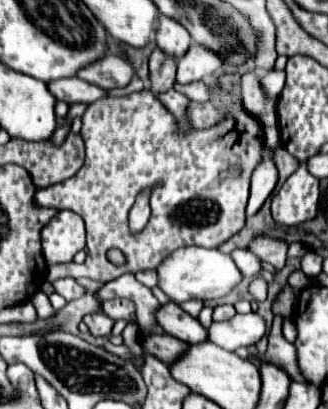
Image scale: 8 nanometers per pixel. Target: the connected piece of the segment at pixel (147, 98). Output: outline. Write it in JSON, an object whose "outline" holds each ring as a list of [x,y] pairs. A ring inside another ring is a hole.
{"outline":[[[145,88],[129,96],[103,96],[95,100],[83,114],[81,136],[85,140],[87,150],[85,164],[75,176],[39,190],[35,194],[35,204],[57,210],[73,210],[83,218],[87,230],[87,260],[82,264],[71,262],[50,266],[47,281],[52,283],[65,276],[85,276],[105,284],[109,280],[119,278],[123,272],[135,274],[147,268],[155,270],[165,256],[169,256],[181,246],[217,248],[245,226],[249,180],[255,164],[259,164],[263,128],[249,112],[245,112],[243,106],[229,104],[225,108],[225,118],[219,122],[219,126],[211,130],[179,132],[179,128],[175,128],[175,118],[163,108],[163,104],[159,104],[153,92]],[[233,166],[241,166],[241,174],[237,178],[219,178],[219,172],[229,170]],[[149,184],[157,184],[151,194],[151,218],[141,232],[133,234],[129,230],[129,210],[135,202],[135,196]],[[111,248],[119,248],[123,252],[127,260],[123,266],[115,266],[107,260],[107,250]]]}

